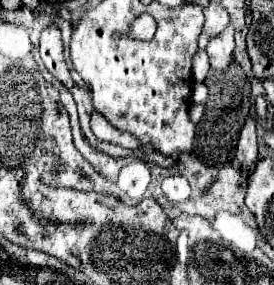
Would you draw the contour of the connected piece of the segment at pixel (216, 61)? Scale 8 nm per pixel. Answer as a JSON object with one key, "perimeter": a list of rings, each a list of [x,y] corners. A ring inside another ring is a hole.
{"perimeter":[[[228,26],[206,48],[210,56],[210,68],[216,72],[224,72],[232,62],[232,50],[234,50],[234,28]]]}

